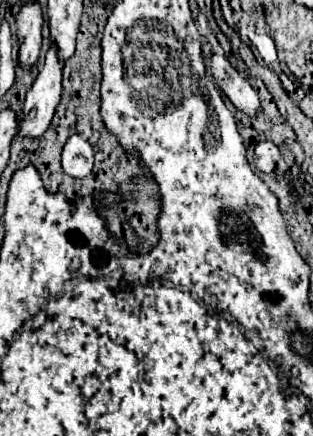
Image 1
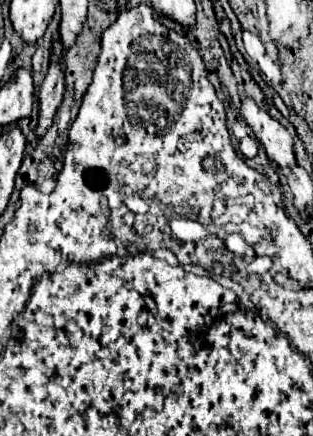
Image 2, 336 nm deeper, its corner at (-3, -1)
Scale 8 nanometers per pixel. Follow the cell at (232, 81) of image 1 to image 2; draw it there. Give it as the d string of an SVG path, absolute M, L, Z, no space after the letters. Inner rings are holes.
M251 98L241 102L241 114L245 122L255 132L259 144L263 146L269 162L279 168L295 166L295 148L293 136L283 128L273 116L263 112Z

